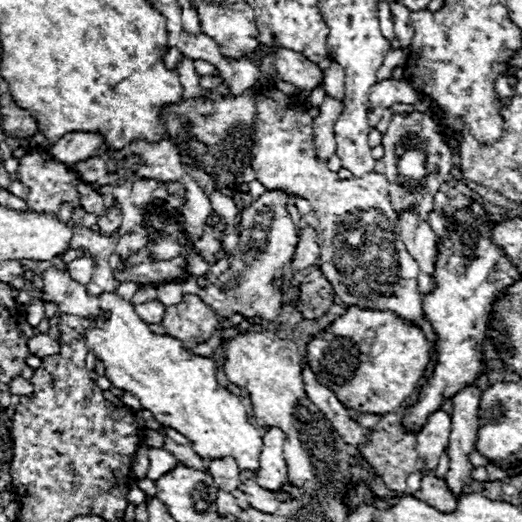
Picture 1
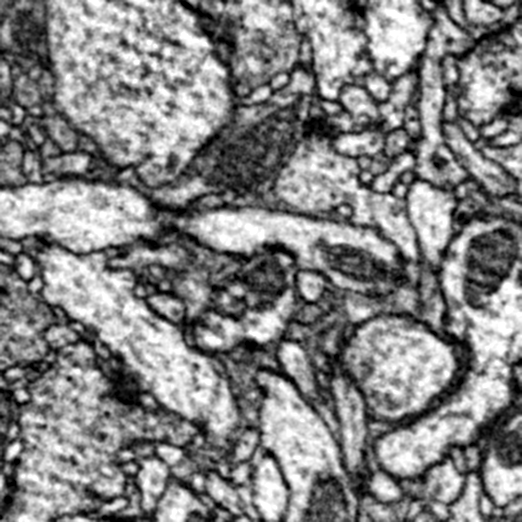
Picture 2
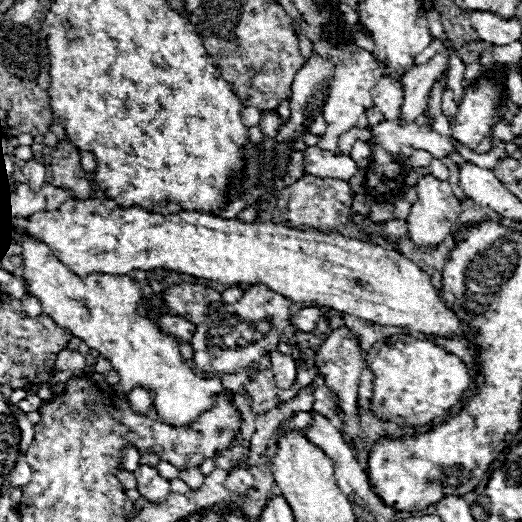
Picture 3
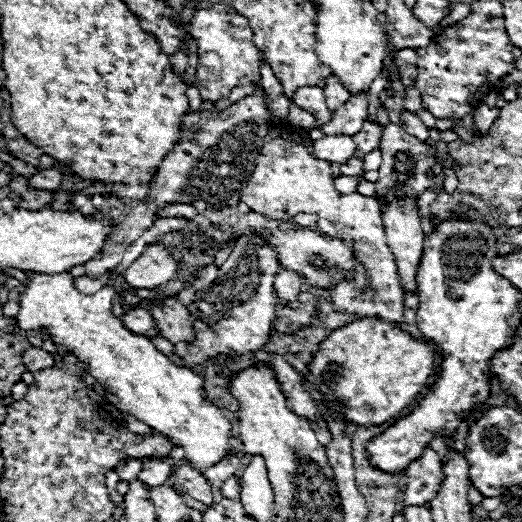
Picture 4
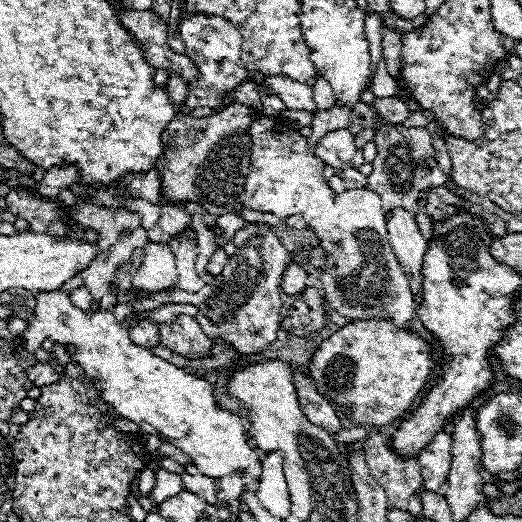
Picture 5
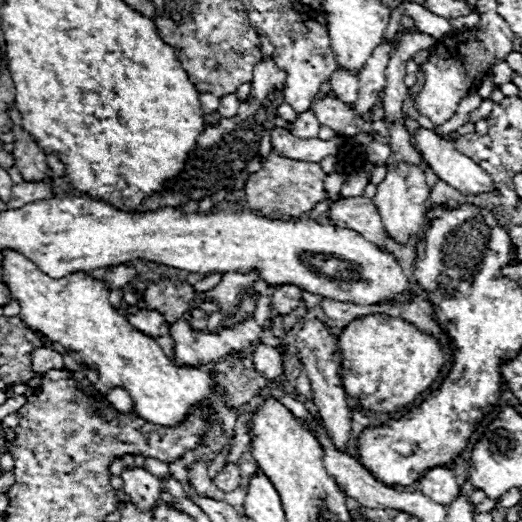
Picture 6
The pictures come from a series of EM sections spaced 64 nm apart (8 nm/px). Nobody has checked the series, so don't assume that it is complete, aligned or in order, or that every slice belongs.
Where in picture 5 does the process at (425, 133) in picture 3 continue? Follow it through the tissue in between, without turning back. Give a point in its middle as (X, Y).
(297, 95)

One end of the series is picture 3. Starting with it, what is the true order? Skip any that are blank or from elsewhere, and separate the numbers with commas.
3, 6, 2, 4, 5, 1

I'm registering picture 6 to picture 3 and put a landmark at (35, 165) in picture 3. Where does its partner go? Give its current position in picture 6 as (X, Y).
(2, 167)

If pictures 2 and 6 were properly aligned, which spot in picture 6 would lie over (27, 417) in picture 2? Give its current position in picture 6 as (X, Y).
(12, 442)

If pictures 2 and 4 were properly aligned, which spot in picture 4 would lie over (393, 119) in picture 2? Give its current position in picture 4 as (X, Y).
(357, 120)

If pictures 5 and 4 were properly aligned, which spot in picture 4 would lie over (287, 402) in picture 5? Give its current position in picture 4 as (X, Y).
(275, 401)

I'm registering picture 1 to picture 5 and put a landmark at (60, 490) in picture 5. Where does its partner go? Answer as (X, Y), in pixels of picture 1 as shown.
(59, 463)

